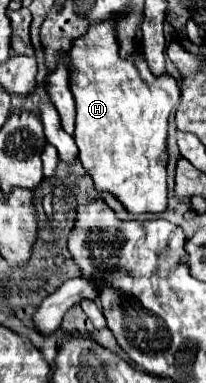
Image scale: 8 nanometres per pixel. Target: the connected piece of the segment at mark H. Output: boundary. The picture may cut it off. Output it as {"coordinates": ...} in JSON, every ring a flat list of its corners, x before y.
{"coordinates":[[115,19,89,25,89,33,73,41,71,47,73,71,69,75,71,93,77,103,75,141,79,159,87,175,93,179,97,191,113,193,129,213,161,213,167,209,167,119,179,101,179,85,173,77,155,77,141,49,129,59,119,57,119,43,115,39]]}

